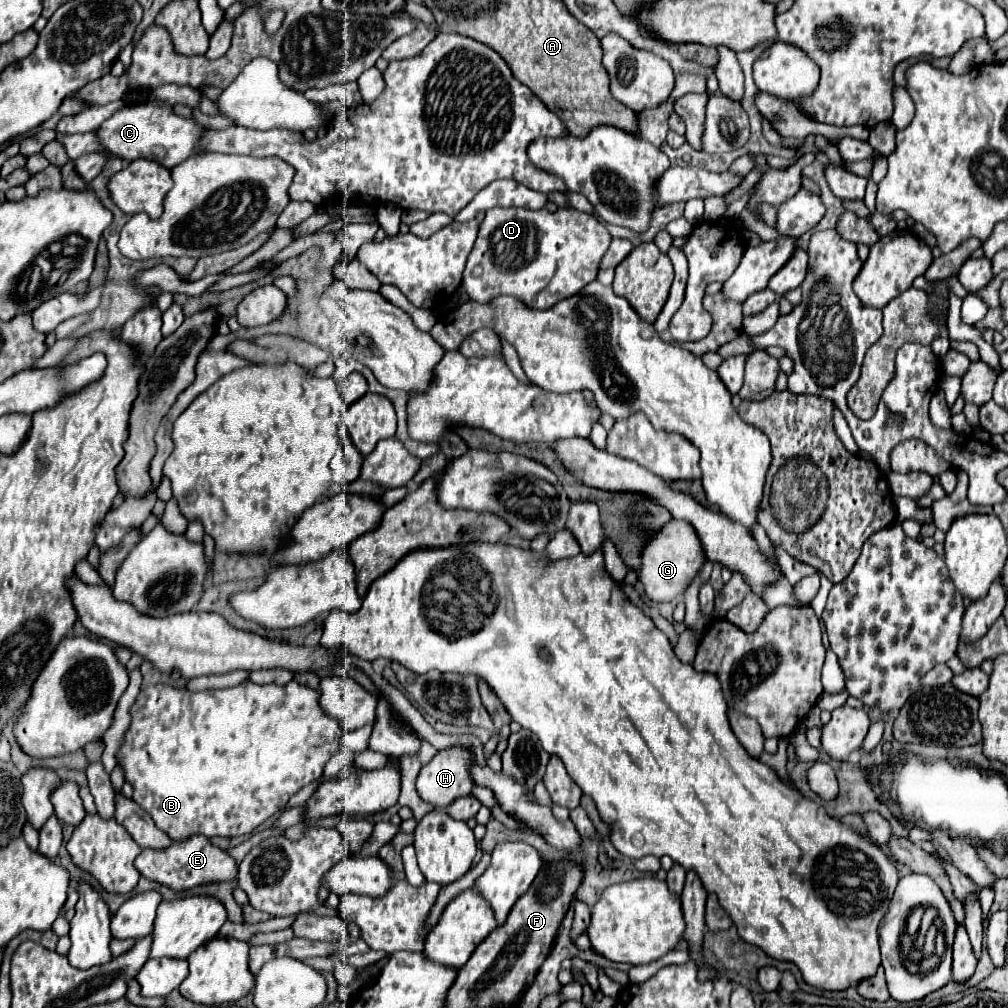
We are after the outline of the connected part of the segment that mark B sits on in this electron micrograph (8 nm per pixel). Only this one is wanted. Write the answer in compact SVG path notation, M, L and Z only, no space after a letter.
M243 681L237 687L229 687L229 689L209 689L209 691L199 691L199 693L191 693L187 689L175 689L169 685L151 685L141 689L135 705L131 707L131 727L125 735L125 743L117 753L117 761L119 765L123 765L125 769L125 779L129 783L133 783L135 791L133 791L133 799L147 809L147 813L155 819L157 827L163 829L171 839L187 839L195 833L203 833L207 837L235 837L235 835L243 835L243 833L251 833L255 827L259 827L265 819L269 819L271 815L275 815L277 811L281 811L287 801L307 783L319 779L323 775L323 767L325 763L341 751L341 735L345 731L339 727L339 723L335 723L335 719L331 719L321 707L319 707L319 693L307 685L299 685L297 681L291 681L287 685L255 685L251 681Z

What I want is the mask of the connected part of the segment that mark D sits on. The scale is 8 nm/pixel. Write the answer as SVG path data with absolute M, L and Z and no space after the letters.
M493 207L487 211L483 227L479 227L479 235L469 255L461 287L477 303L487 303L497 295L511 295L533 309L549 309L557 301L575 295L575 291L581 291L597 277L599 261L605 255L611 239L613 237L603 221L599 221L593 213L577 211L575 207L557 207L557 211Z

